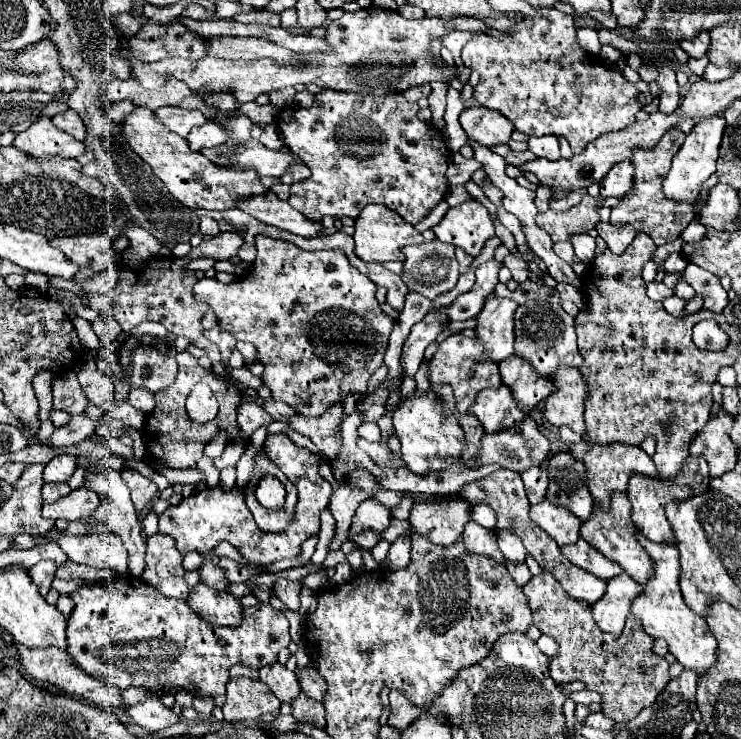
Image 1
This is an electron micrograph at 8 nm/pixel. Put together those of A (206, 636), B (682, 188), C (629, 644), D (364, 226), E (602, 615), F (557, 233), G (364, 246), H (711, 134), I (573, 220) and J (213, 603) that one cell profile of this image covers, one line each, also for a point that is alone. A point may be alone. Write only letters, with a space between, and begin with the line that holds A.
A
B H
C
D G
E
F I
J

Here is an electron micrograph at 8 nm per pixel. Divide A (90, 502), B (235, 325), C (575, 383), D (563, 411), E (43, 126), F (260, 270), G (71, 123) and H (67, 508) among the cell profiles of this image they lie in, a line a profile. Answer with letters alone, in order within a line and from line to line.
A H
B F
C D
E
G

